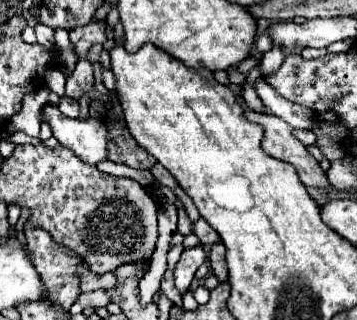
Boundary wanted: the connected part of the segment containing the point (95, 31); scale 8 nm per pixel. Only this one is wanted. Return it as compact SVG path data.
M93 20L85 26L77 26L73 30L69 30L69 38L71 38L71 44L75 46L75 50L79 50L79 56L85 58L89 48L97 42L105 42L107 36L105 36L105 20Z

